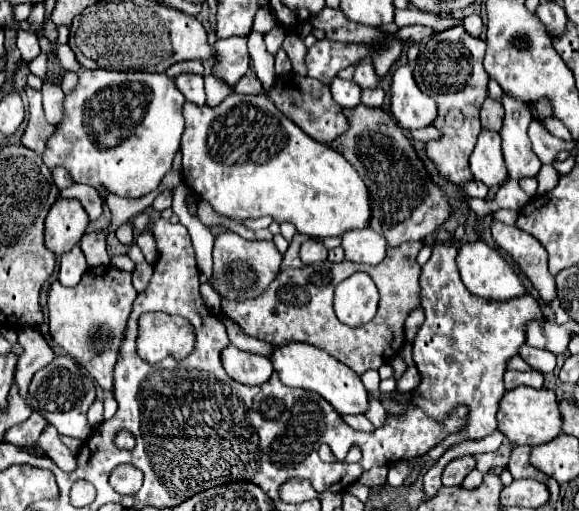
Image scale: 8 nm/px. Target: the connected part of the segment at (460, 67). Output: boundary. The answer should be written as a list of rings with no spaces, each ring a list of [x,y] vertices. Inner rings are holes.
[[[457,25],[429,37],[429,41],[425,43],[425,55],[417,57],[413,69],[419,89],[425,95],[431,95],[439,107],[439,115],[433,127],[441,131],[441,139],[425,143],[427,157],[433,161],[439,177],[455,185],[473,179],[469,169],[469,155],[481,133],[477,109],[481,109],[483,99],[487,97],[489,81],[489,75],[483,71],[483,55],[485,39],[469,37],[467,31]]]

